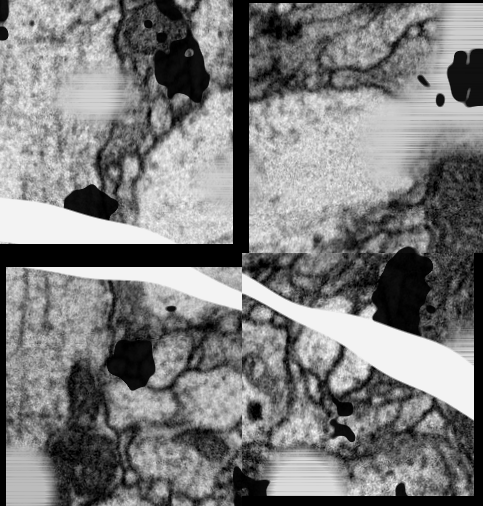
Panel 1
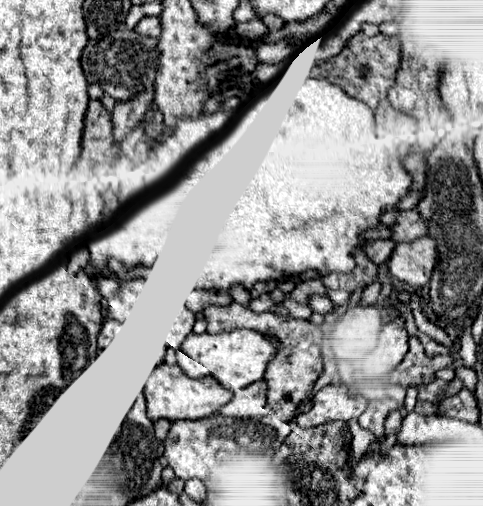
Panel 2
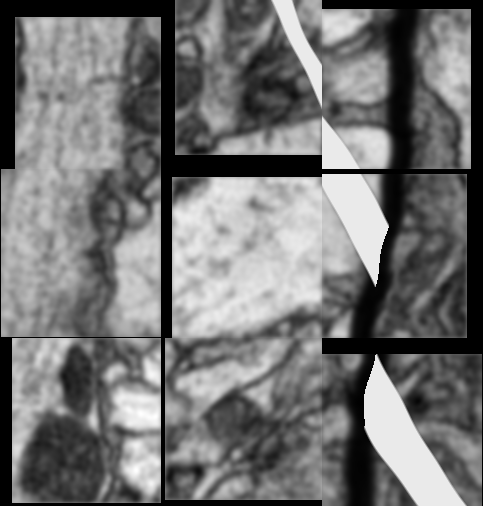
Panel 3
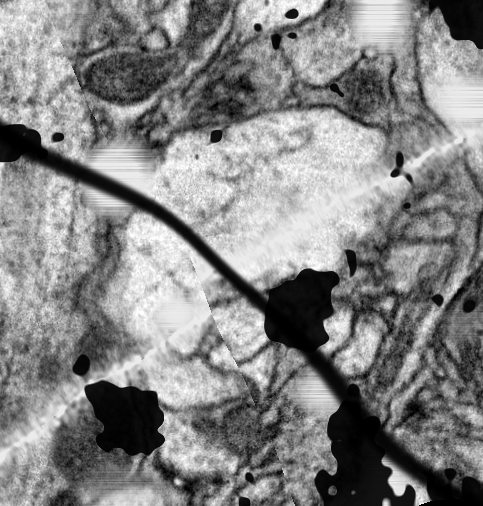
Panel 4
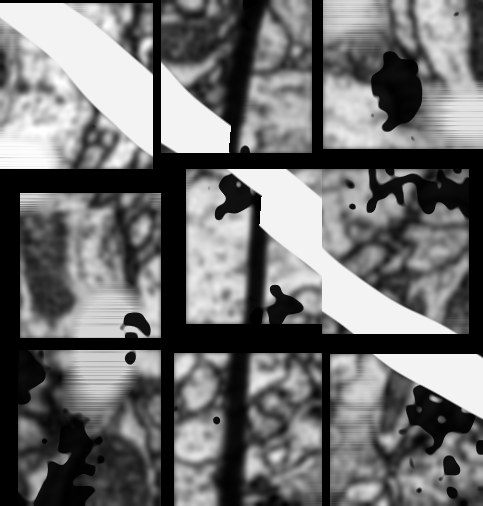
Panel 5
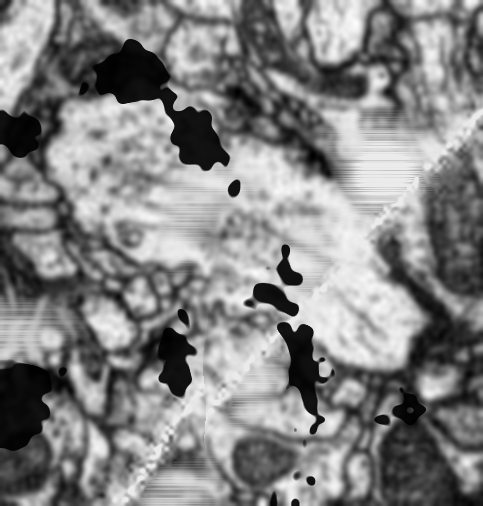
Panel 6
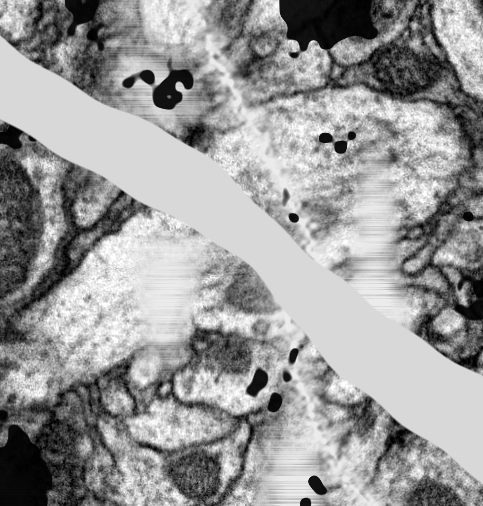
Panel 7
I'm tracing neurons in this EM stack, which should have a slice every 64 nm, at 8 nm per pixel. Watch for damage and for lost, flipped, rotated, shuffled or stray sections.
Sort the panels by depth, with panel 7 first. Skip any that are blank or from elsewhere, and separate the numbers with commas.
7, 6, 5, 4, 3, 2, 1

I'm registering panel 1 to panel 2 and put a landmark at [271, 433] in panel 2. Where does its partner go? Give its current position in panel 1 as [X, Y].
[230, 447]

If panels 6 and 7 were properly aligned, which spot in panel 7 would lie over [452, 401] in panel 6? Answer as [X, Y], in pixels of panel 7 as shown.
[15, 399]

